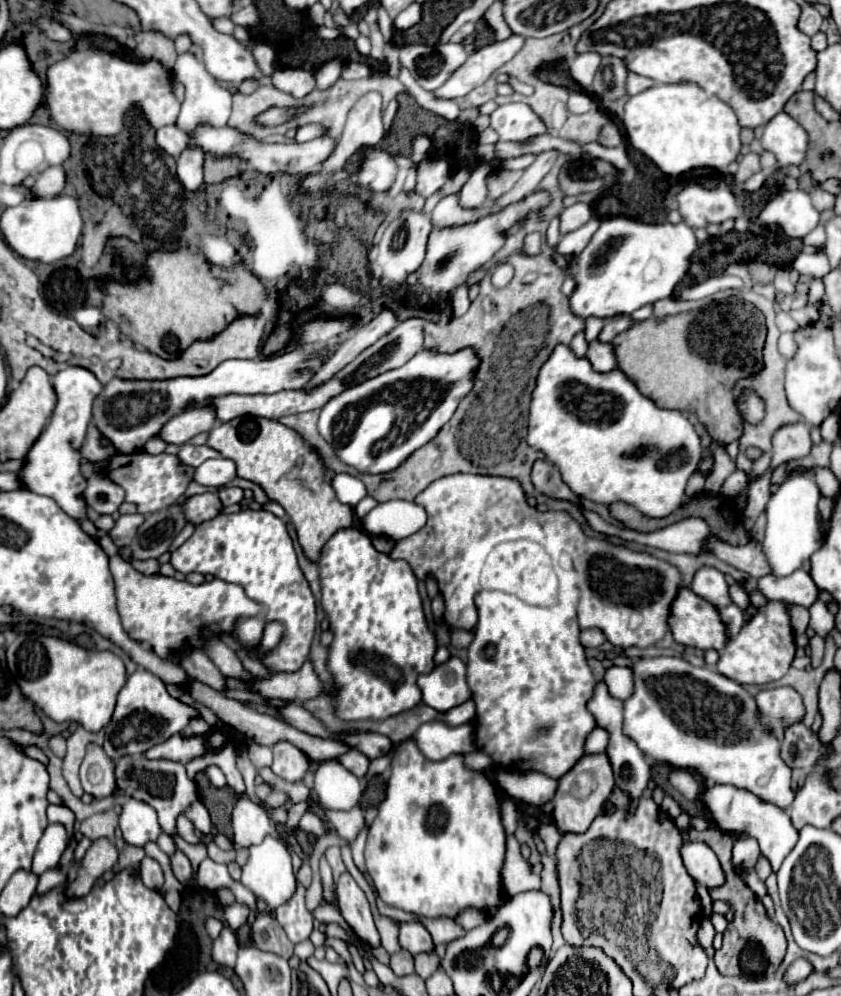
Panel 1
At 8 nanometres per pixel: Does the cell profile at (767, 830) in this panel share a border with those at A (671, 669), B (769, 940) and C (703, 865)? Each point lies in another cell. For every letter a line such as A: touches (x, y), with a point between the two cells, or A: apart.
A: touches (751, 794)
B: touches (725, 831)
C: apart

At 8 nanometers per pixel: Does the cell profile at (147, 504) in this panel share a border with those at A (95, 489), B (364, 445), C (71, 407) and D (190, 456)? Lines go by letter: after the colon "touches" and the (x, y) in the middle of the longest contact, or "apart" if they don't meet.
A: touches (117, 484)
B: apart
C: touches (84, 440)
D: touches (184, 462)

